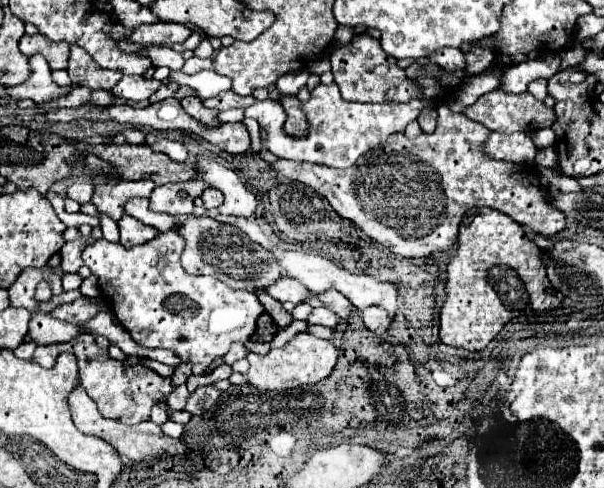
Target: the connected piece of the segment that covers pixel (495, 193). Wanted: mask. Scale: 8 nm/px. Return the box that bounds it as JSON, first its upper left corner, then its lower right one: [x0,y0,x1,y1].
[272,104,566,258]

